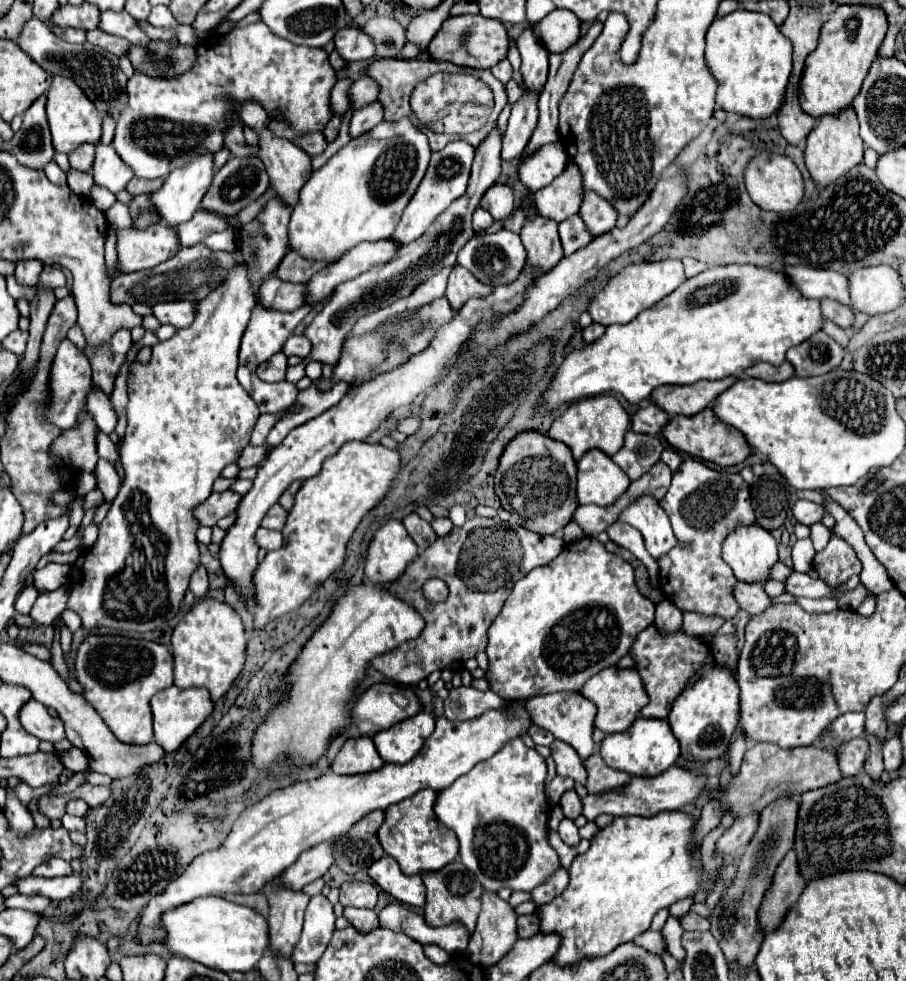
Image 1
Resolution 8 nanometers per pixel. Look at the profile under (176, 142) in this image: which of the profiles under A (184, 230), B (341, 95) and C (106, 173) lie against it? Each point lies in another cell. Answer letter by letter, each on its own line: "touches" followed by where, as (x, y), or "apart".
A: apart
B: touches (330, 98)
C: touches (127, 165)

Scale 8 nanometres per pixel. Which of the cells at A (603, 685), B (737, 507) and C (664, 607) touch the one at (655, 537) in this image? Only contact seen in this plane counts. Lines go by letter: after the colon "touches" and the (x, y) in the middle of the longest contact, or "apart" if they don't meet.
A: apart
B: touches (669, 520)
C: apart

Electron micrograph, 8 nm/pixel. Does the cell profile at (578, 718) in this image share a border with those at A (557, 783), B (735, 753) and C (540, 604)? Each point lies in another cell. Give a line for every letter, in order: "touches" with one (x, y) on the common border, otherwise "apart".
A: apart
B: apart
C: touches (552, 692)

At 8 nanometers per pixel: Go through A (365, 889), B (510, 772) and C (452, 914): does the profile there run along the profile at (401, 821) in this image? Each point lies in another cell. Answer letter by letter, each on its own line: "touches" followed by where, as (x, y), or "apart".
A: apart
B: touches (444, 826)
C: touches (441, 867)

